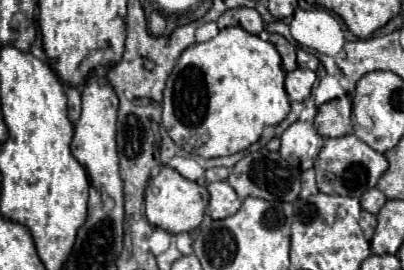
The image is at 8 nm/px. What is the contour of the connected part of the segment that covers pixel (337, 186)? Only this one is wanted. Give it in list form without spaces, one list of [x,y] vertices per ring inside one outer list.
[[[344,135],[336,139],[326,139],[324,147],[320,149],[314,171],[318,190],[326,195],[344,195],[344,197],[362,197],[368,189],[372,189],[380,175],[388,169],[388,161],[384,155],[370,149],[364,141],[356,135]]]

